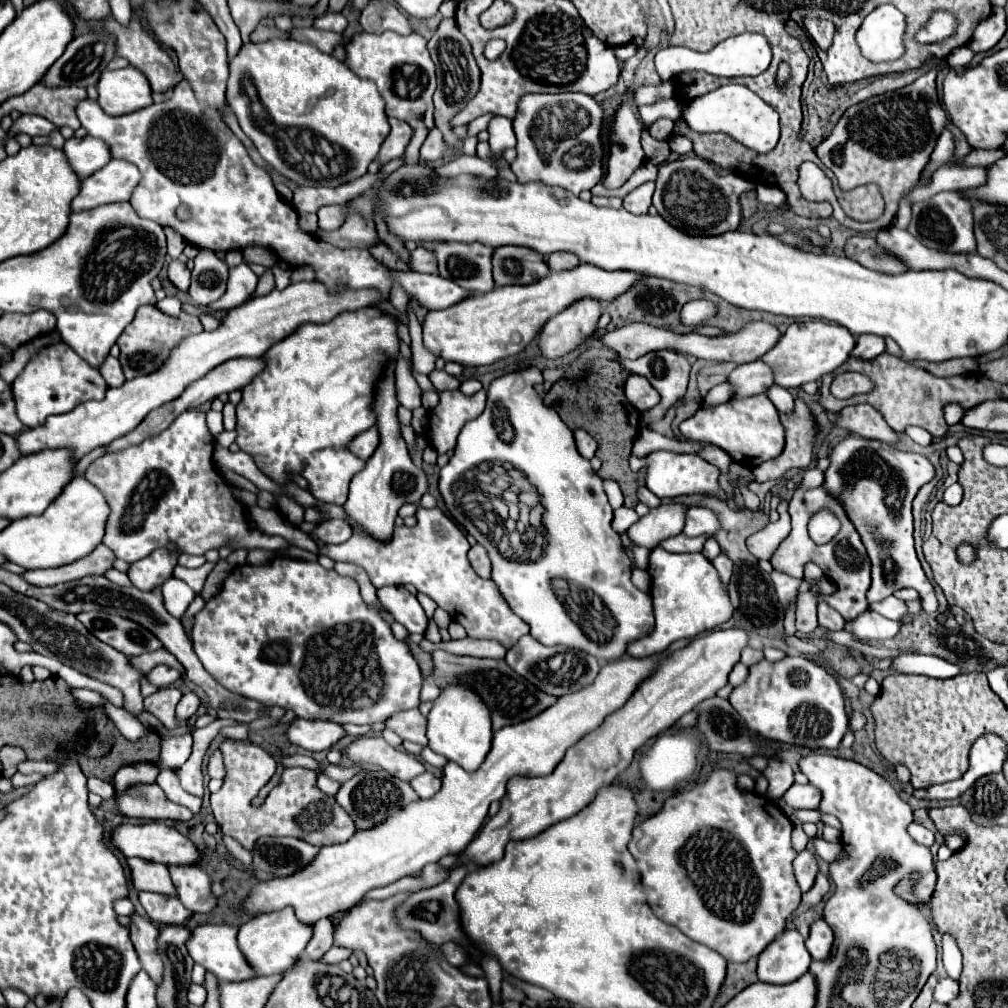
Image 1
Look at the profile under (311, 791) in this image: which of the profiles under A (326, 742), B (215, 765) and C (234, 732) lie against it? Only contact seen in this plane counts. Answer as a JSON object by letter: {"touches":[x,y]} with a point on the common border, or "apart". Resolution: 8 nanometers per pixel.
{"A":"apart","B":{"touches":[222,761]},"C":{"touches":[236,739]}}

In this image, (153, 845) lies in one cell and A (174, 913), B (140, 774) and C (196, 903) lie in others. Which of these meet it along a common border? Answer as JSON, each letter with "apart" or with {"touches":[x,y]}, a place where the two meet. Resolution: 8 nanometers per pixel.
{"A":"apart","B":"apart","C":{"touches":[182,865]}}

